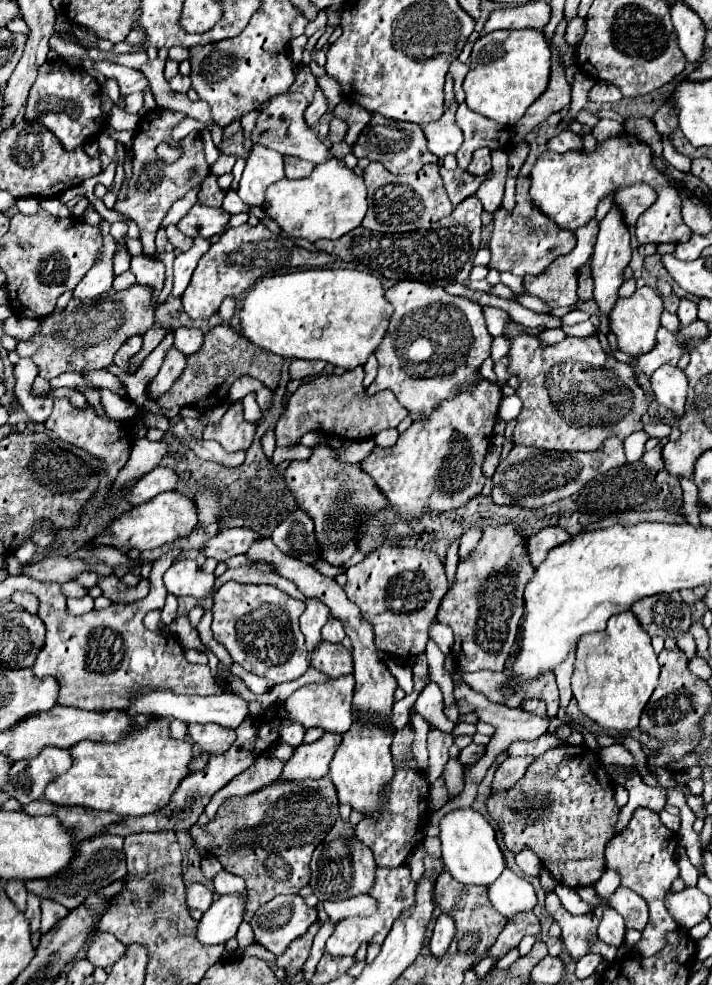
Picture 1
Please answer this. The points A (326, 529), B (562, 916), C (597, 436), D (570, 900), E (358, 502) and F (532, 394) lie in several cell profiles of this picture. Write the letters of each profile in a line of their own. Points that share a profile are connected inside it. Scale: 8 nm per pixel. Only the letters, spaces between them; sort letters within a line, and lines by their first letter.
A E
B
C F
D

